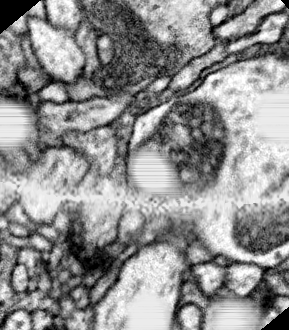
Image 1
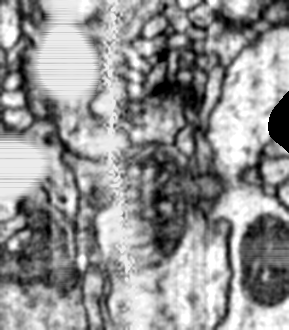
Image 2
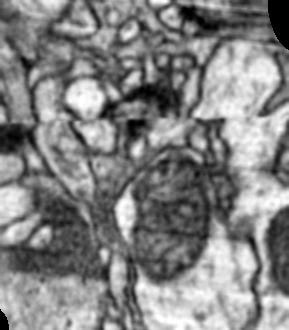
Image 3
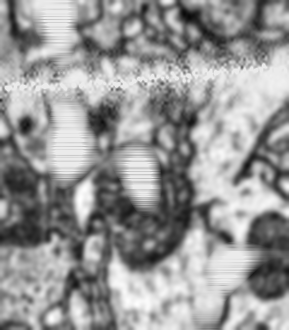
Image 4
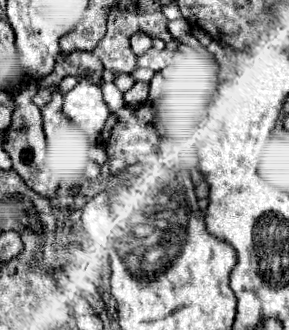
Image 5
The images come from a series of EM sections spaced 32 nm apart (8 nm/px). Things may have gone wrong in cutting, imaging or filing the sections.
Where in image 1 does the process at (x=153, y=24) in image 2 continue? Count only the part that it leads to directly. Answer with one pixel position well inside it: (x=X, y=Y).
(x=20, y=278)

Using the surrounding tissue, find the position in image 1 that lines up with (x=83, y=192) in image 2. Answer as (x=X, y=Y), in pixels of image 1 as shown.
(x=108, y=129)

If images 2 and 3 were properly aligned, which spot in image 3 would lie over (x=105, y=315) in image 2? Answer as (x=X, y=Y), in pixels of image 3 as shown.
(x=132, y=303)

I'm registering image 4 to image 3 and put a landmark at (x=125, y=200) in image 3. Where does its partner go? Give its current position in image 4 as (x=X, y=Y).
(x=85, y=187)

